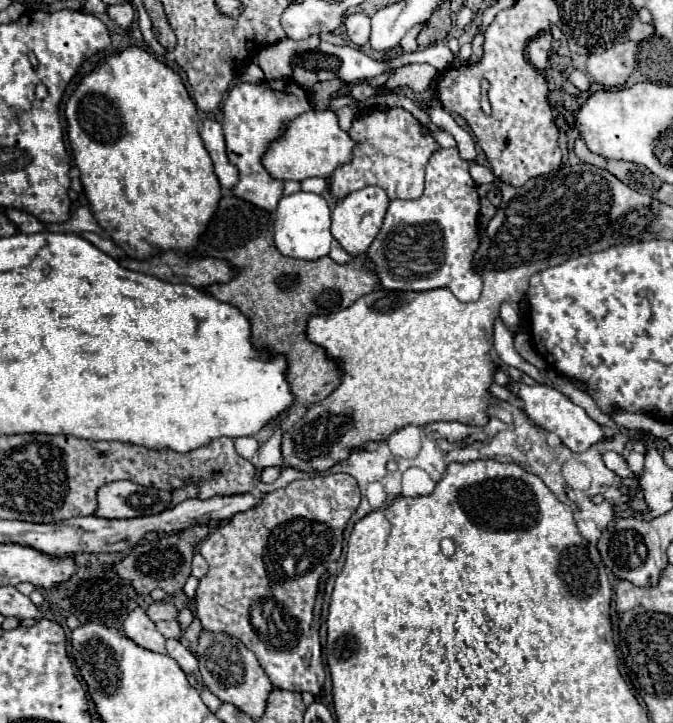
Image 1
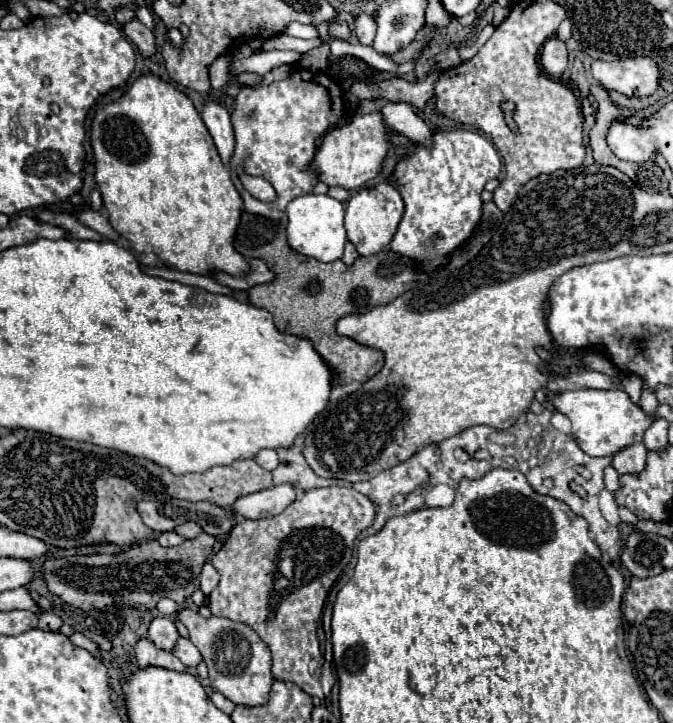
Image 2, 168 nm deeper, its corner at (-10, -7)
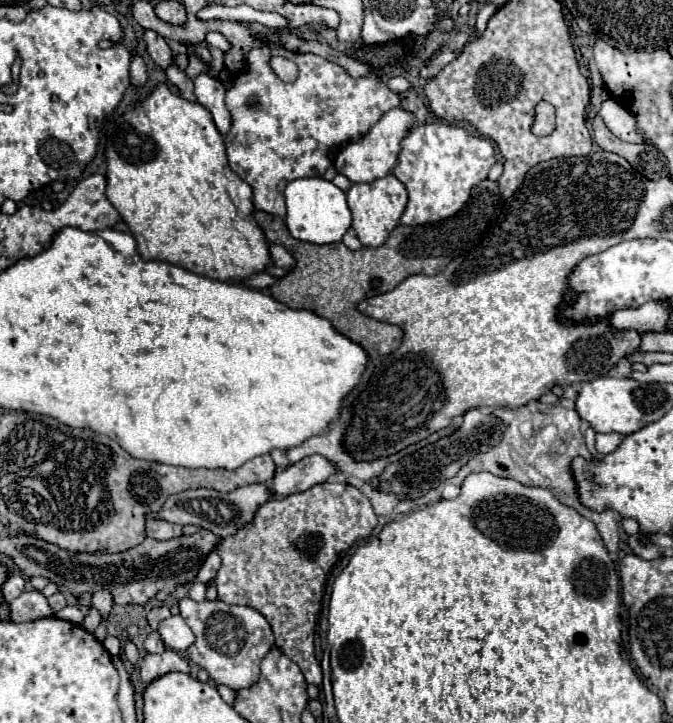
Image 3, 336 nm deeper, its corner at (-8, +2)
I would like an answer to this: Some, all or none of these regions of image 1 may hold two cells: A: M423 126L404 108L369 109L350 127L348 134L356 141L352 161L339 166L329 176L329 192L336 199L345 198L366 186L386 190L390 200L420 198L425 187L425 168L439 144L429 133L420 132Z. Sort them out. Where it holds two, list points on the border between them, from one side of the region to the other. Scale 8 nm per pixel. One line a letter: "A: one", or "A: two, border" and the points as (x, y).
A: one

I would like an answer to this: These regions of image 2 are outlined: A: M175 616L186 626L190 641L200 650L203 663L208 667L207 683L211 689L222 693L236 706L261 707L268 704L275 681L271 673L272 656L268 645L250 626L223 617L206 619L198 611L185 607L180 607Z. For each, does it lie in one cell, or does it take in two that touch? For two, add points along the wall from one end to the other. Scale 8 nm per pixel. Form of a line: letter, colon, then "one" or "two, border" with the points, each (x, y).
A: one

